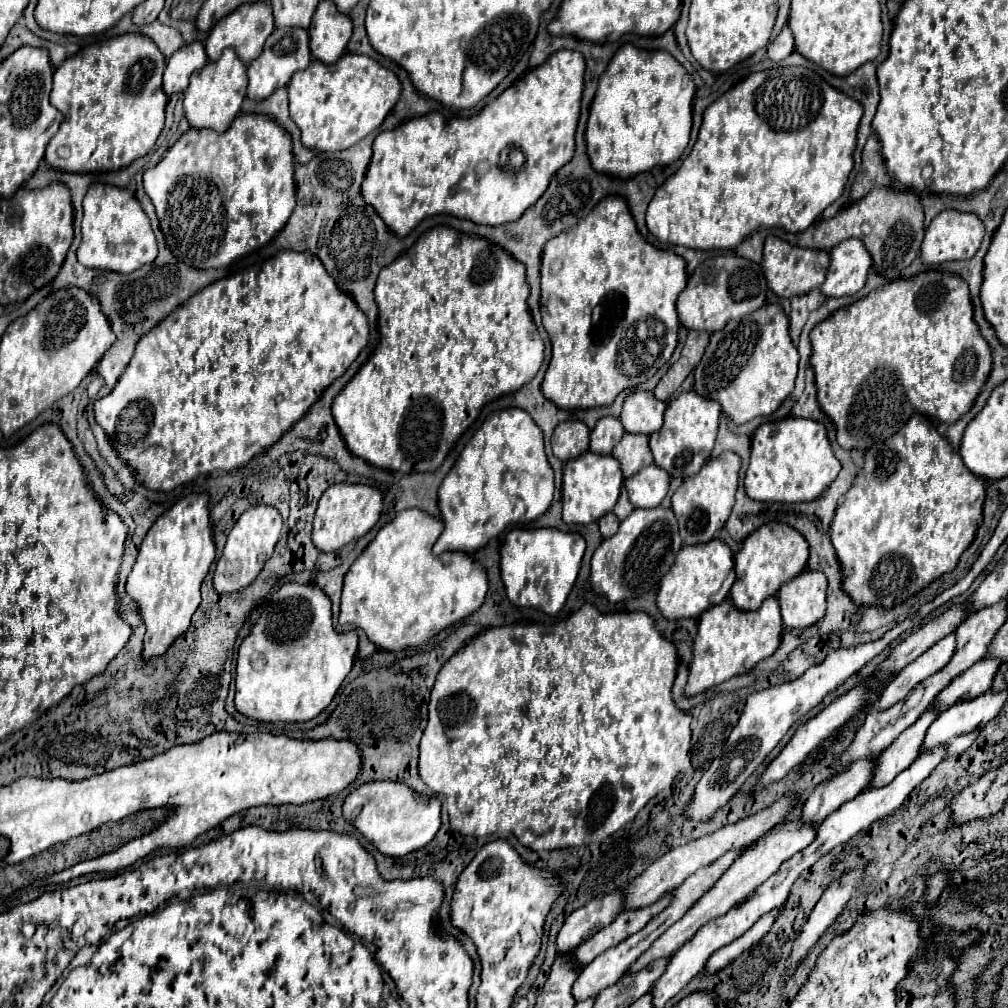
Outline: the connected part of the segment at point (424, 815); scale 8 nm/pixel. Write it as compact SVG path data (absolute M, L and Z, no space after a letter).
M394 780L360 784L346 796L342 814L346 820L354 818L352 824L364 834L364 838L376 844L382 854L392 858L406 856L408 852L426 846L440 828L440 800L422 798L406 784Z

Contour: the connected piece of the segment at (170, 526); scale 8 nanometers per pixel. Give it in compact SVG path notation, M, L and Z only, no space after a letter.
M190 494L190 496L182 498L168 512L164 512L154 522L154 526L148 530L148 534L140 546L140 554L134 564L134 570L126 582L126 592L138 602L140 616L146 624L144 650L142 650L142 658L146 662L150 658L166 654L168 648L174 644L174 640L180 638L188 630L192 614L200 606L202 580L208 574L214 558L216 558L216 546L214 546L212 528L210 528L210 516L208 516L208 494Z

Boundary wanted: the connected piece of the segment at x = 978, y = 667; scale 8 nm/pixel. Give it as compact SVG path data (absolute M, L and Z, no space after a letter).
M982 658L980 662L970 666L964 674L954 678L950 686L944 688L932 704L940 710L946 710L958 700L968 700L968 698L976 698L984 694L992 686L994 676L1000 670L1000 666L1002 662L998 658Z

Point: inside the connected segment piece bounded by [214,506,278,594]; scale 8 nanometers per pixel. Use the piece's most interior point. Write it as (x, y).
(247, 544)

